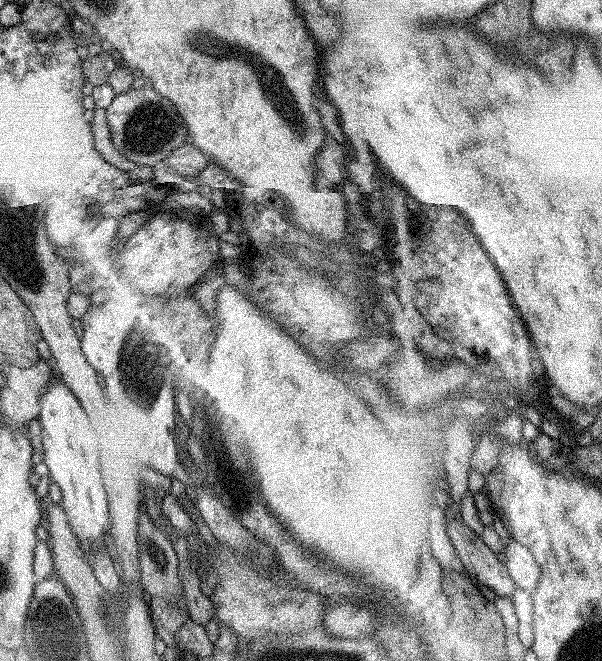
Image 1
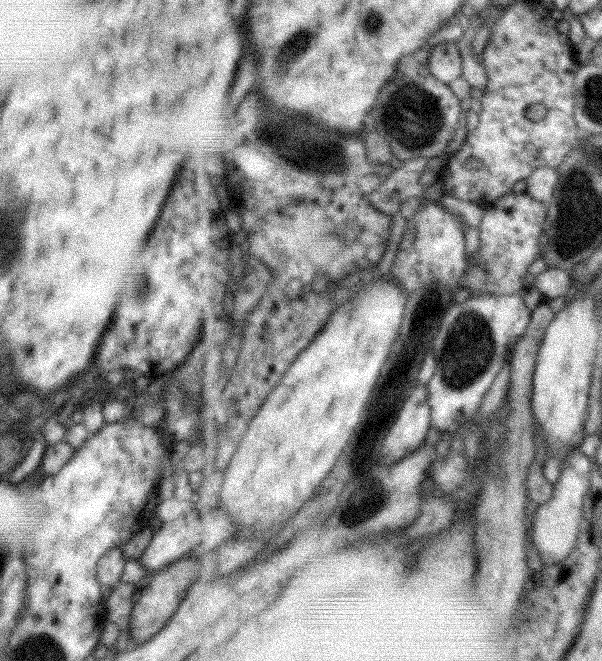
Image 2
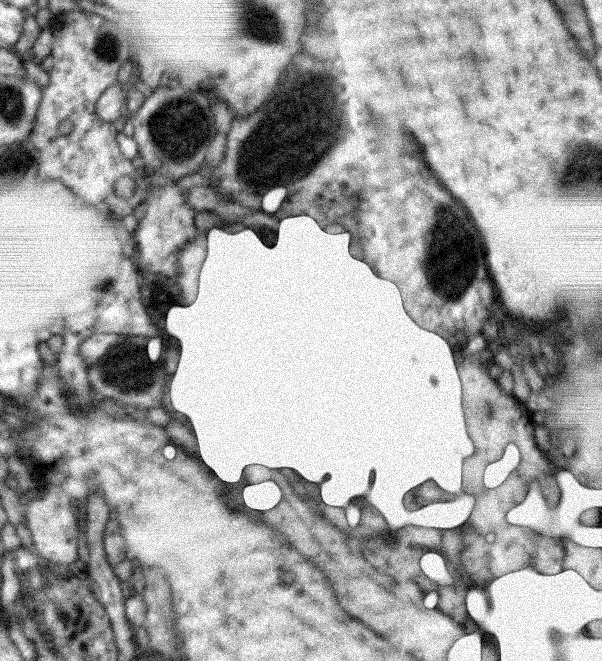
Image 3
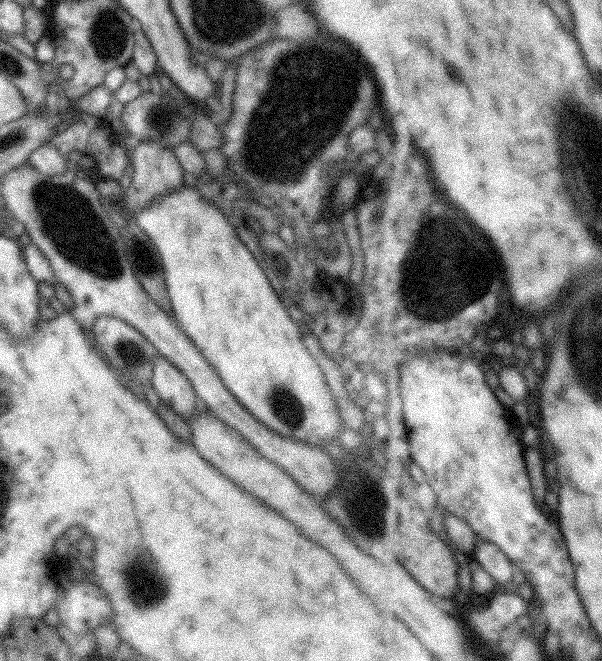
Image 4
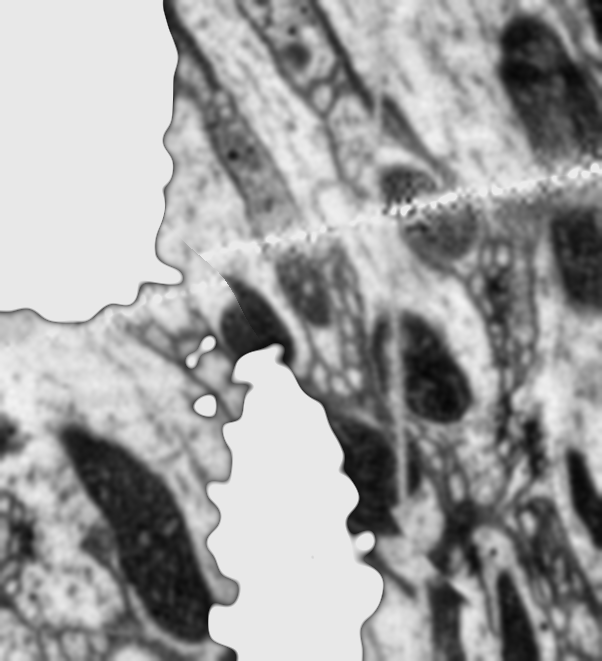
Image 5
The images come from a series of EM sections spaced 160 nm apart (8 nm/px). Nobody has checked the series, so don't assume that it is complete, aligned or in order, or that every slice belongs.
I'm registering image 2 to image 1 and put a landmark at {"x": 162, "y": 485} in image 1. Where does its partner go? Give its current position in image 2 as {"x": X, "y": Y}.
{"x": 443, "y": 452}

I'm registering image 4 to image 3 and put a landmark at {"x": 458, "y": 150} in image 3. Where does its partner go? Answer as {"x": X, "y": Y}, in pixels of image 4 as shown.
{"x": 463, "y": 169}

